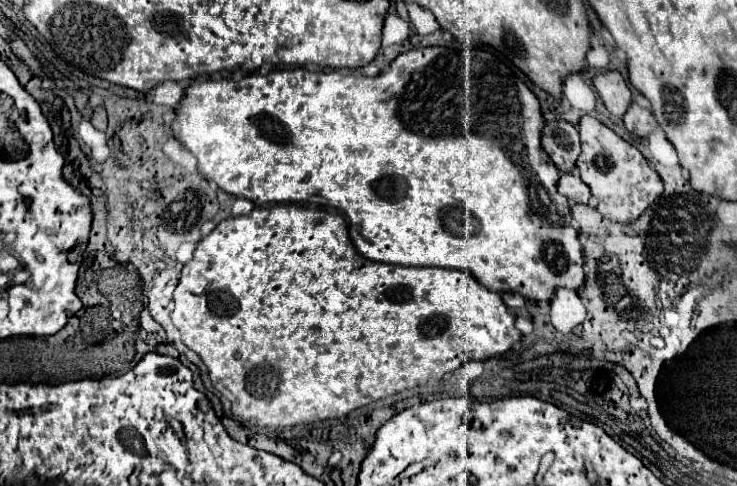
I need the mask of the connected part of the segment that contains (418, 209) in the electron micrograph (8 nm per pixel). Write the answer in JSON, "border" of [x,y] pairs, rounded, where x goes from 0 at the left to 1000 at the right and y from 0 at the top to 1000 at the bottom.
{"border":[[[573,97],[543,109],[529,142],[521,142],[510,158],[494,154],[464,154],[450,150],[423,150],[410,138],[366,146],[361,154],[339,154],[323,167],[318,163],[266,163],[250,187],[244,216],[236,224],[236,245],[231,253],[236,286],[242,286],[266,327],[269,352],[296,389],[315,405],[331,405],[345,422],[358,422],[364,414],[374,418],[429,418],[467,430],[474,461],[475,490],[486,521],[497,533],[518,541],[540,541],[559,549],[605,549],[638,558],[657,591],[684,603],[706,603],[722,619],[746,619],[754,591],[784,595],[792,582],[790,558],[790,508],[784,500],[784,475],[776,467],[773,422],[765,401],[754,393],[754,372],[760,352],[749,340],[749,327],[738,315],[733,298],[733,257],[738,257],[733,212],[719,179],[697,154],[684,121],[673,109],[651,97],[635,101],[608,101],[608,97]]]}

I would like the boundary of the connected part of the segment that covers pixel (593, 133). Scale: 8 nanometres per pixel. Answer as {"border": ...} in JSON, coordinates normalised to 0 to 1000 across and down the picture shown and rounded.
{"border":[[[787,241],[784,270],[790,290],[790,315],[782,331],[782,348],[790,372],[801,385],[803,405],[811,414],[809,430],[828,455],[860,455],[863,447],[868,447],[874,430],[885,422],[901,393],[896,360],[858,294],[839,282],[809,241]]]}

